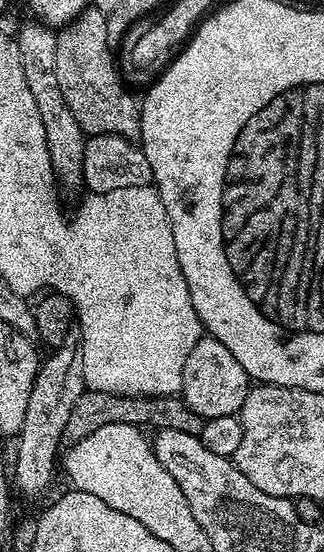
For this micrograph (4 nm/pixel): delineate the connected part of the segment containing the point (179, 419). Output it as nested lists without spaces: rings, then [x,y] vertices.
[[[85,389],[78,397],[74,408],[70,411],[63,437],[63,445],[71,448],[78,445],[86,436],[98,432],[106,424],[130,424],[141,428],[154,426],[157,431],[174,429],[177,432],[195,434],[199,436],[205,424],[205,418],[187,406],[183,398],[175,394],[163,394],[157,398],[139,398],[138,396],[122,396],[114,392],[94,392]]]

